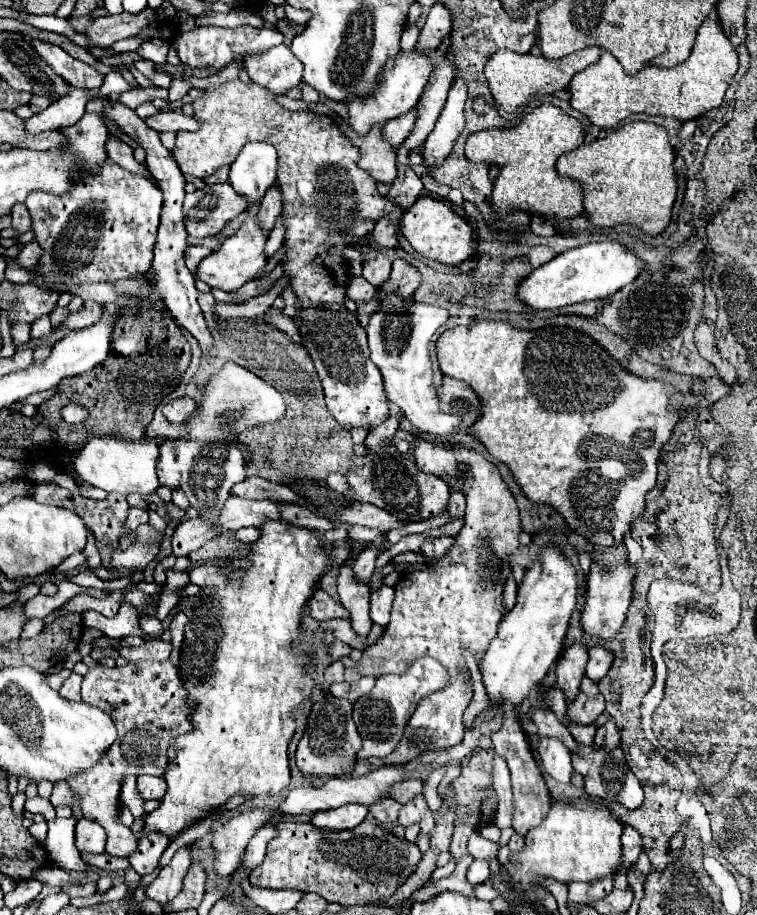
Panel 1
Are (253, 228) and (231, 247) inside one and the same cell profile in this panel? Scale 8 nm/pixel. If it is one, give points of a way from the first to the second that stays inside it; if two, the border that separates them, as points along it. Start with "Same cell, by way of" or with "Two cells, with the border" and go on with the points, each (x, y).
Same cell, by way of (244, 240)

